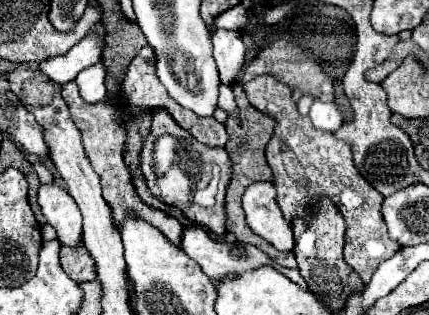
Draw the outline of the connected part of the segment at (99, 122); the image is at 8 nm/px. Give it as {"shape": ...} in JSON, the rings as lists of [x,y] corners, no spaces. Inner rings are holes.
{"shape":[[[75,81],[65,84],[63,88],[63,100],[65,104],[69,106],[69,112],[71,112],[71,120],[75,122],[75,126],[81,130],[81,142],[85,146],[85,152],[87,152],[87,158],[93,166],[93,170],[99,174],[101,178],[101,188],[103,188],[103,196],[105,200],[109,202],[109,206],[113,208],[113,214],[115,214],[115,224],[119,226],[121,220],[125,218],[125,212],[131,208],[137,212],[137,216],[141,216],[143,220],[147,220],[149,224],[153,224],[155,228],[159,228],[173,244],[181,244],[181,224],[177,218],[169,216],[167,212],[163,210],[157,210],[153,206],[147,206],[133,182],[131,182],[131,176],[129,176],[129,170],[125,168],[123,164],[123,156],[121,156],[121,148],[125,144],[125,130],[123,130],[123,124],[121,124],[121,116],[117,116],[117,102],[115,100],[109,100],[109,96],[97,104],[85,104],[81,98],[79,98],[79,90]]]}

